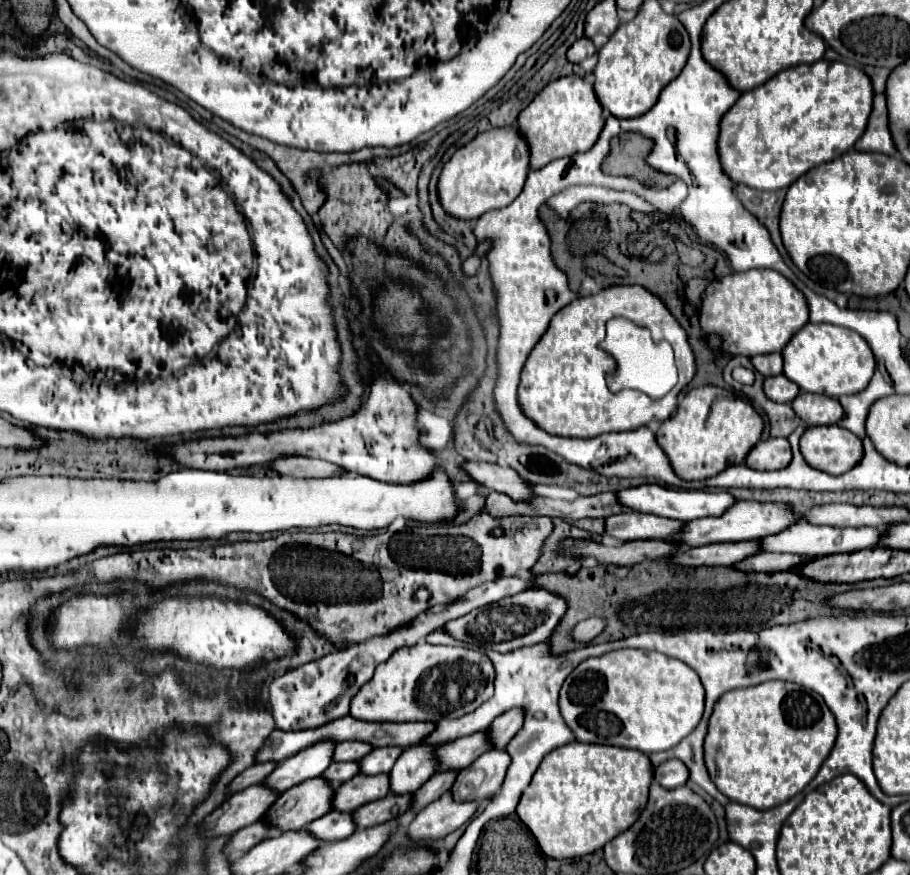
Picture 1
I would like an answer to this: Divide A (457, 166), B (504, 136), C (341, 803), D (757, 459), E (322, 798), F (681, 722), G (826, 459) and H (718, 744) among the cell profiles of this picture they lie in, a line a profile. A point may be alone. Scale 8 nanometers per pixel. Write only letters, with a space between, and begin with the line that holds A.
A B
C
D
E
F
G
H

